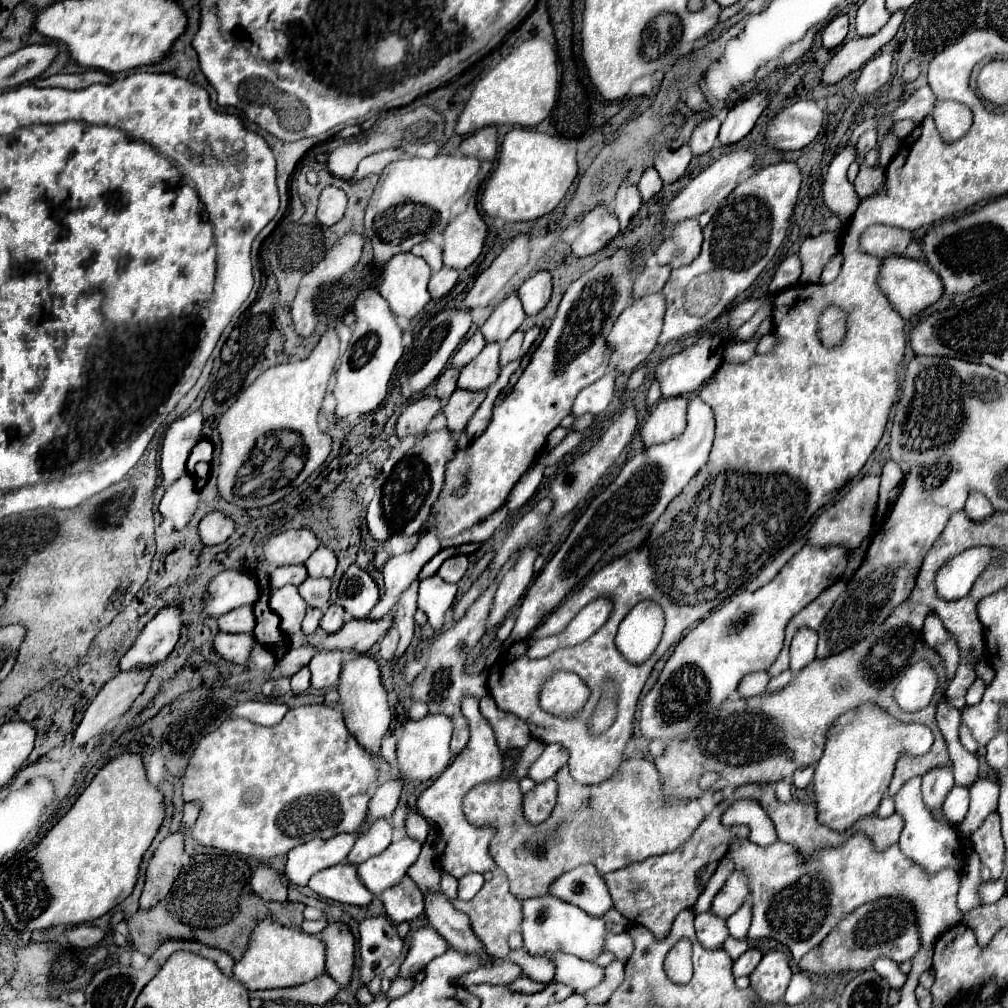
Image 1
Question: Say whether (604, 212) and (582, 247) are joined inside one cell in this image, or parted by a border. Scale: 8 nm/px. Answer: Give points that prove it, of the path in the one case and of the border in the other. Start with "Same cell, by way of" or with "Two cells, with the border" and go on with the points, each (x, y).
Same cell, by way of (597, 227)

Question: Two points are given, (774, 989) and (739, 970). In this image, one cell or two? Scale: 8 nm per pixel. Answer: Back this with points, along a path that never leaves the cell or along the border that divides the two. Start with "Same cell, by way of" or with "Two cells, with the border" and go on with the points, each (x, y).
Two cells, with the border (749, 977), (750, 974), (752, 974), (752, 972), (758, 967), (760, 960), (763, 958), (764, 951)

